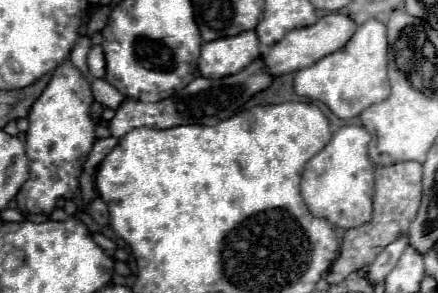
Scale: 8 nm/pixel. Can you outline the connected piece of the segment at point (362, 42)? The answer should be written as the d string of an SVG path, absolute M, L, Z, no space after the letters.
M371 18L359 24L351 40L333 54L323 56L309 68L295 72L295 92L299 96L319 100L339 118L359 116L365 108L383 102L389 96L387 80L387 28L383 22Z

